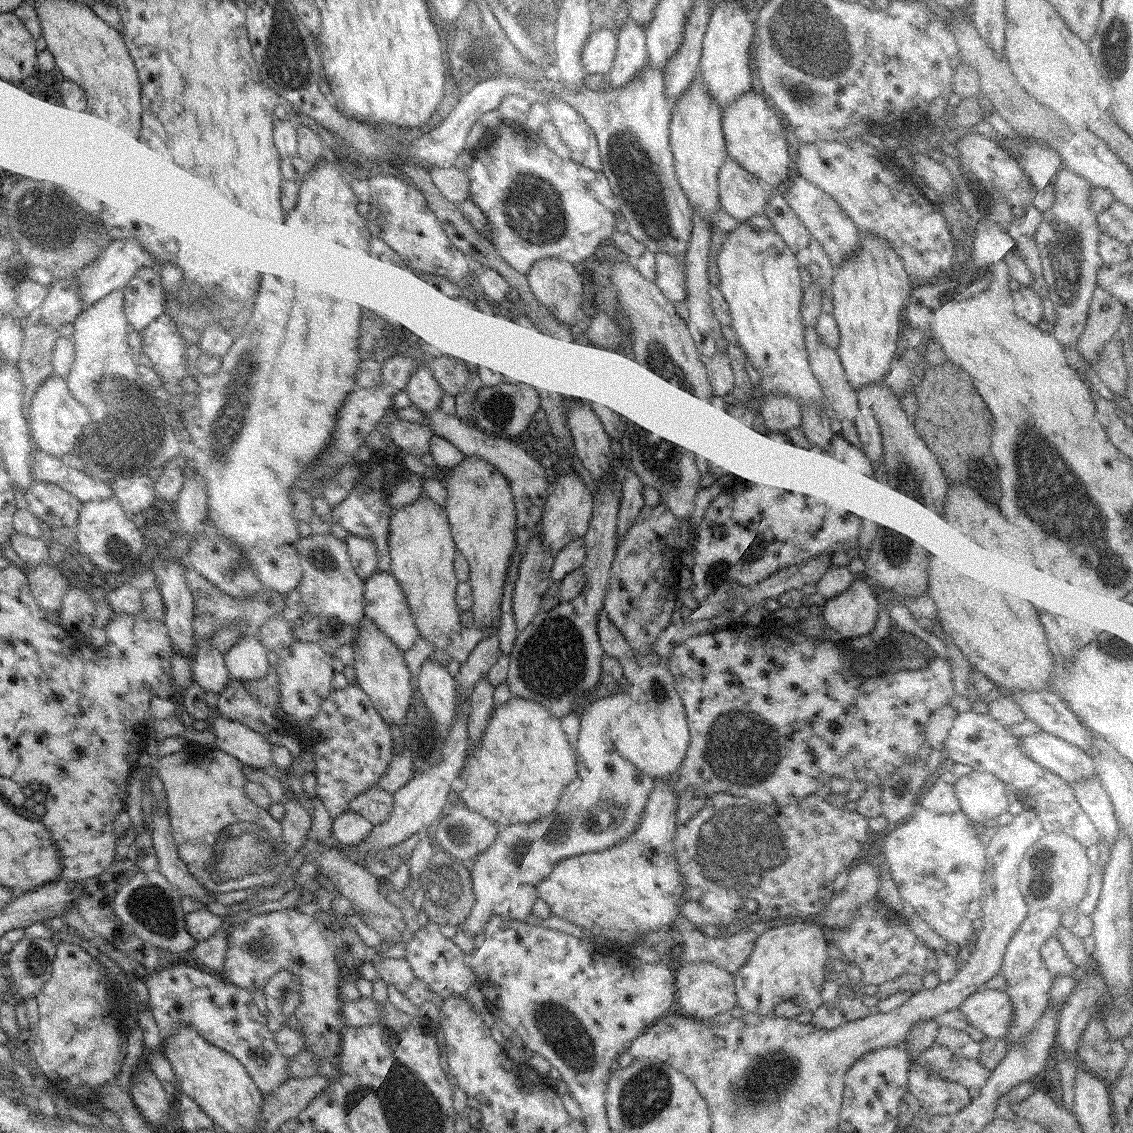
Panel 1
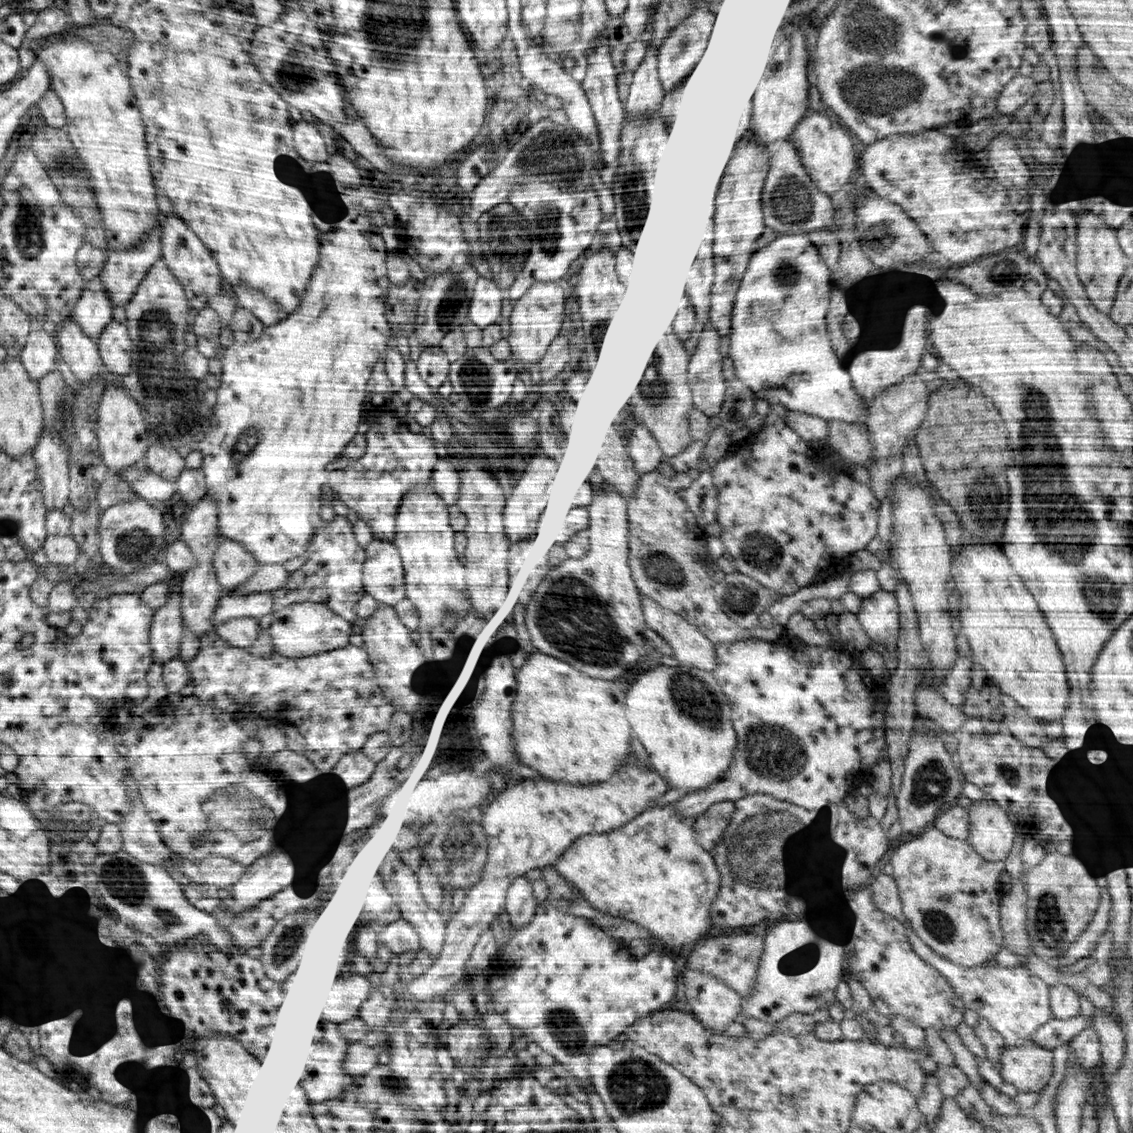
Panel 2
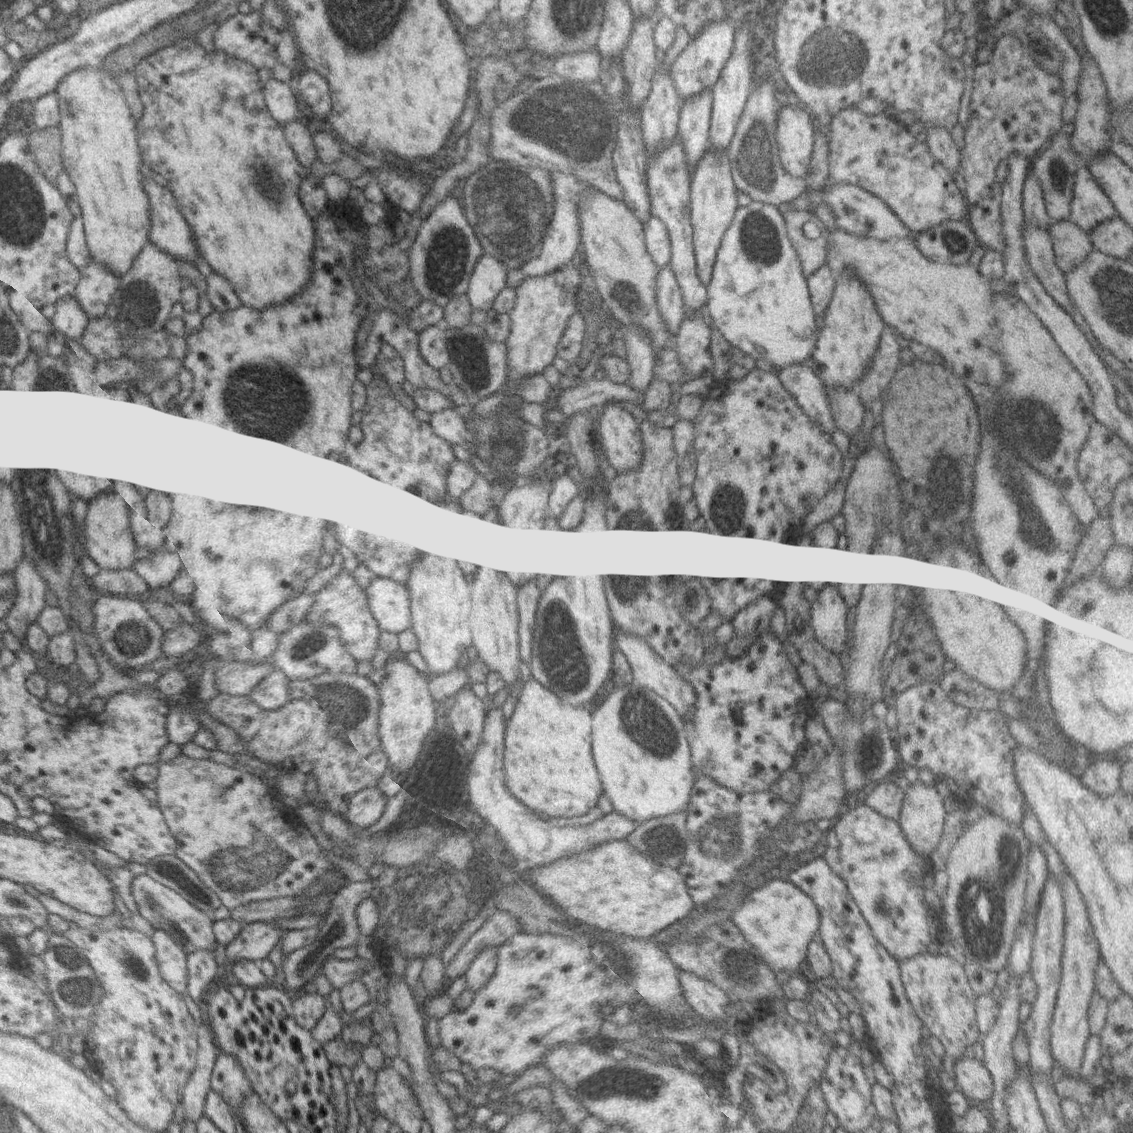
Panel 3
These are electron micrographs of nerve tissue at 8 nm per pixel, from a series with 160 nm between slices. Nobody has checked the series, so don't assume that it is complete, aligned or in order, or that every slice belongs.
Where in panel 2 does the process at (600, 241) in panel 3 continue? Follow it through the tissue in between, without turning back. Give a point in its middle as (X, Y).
(655, 370)

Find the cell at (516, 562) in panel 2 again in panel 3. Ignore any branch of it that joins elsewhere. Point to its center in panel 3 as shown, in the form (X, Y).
(528, 595)

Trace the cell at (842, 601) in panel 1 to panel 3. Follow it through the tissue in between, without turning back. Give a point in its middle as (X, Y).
(827, 615)

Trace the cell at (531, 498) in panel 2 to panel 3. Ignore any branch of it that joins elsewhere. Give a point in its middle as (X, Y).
(524, 508)

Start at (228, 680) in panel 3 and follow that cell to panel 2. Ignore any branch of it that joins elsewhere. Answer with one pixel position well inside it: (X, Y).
(255, 606)

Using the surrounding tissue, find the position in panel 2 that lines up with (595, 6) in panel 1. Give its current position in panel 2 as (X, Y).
(615, 7)

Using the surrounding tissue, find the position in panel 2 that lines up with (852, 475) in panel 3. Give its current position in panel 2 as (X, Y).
(886, 525)

